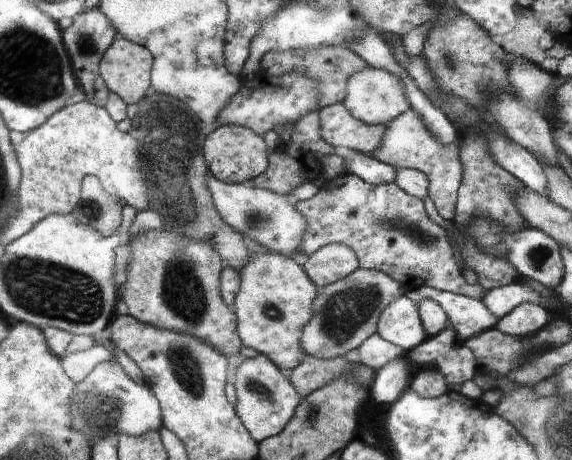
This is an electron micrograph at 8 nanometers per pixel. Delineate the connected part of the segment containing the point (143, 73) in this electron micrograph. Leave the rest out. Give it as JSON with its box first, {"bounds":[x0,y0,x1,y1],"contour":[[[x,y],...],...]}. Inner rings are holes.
{"bounds":[100,36,153,105],"contour":[[[117,36],[100,61],[100,74],[111,93],[119,95],[127,105],[139,104],[149,87],[153,58],[145,46]]]}

